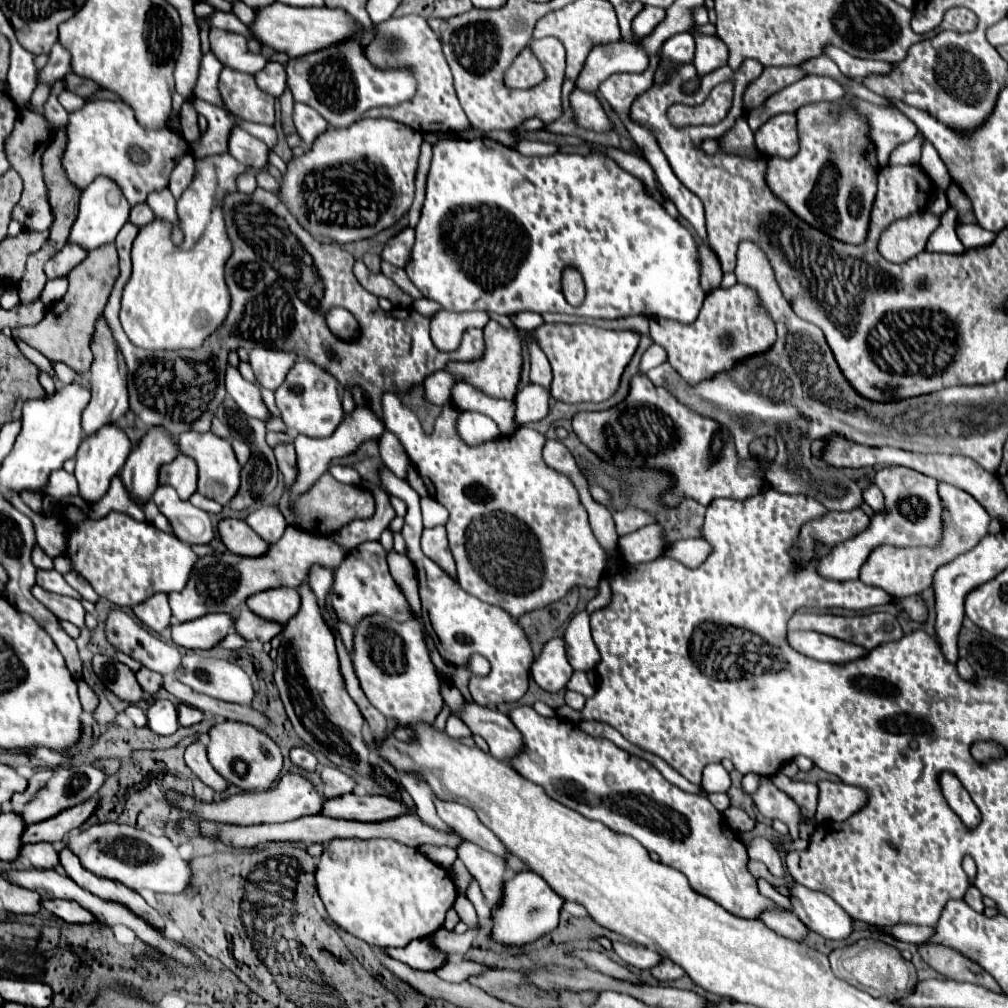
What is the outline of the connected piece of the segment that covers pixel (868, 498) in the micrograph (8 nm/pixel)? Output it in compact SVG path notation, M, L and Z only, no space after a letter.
M869 485L867 489L863 489L863 501L865 501L873 511L881 511L881 509L883 509L883 493L881 493L875 485Z

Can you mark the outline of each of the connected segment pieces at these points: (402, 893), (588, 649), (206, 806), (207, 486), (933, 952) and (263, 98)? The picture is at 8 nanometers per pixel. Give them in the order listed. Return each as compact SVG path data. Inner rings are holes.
M333 839L321 855L315 871L319 897L341 929L373 947L405 947L413 939L433 935L445 921L447 911L457 899L457 885L451 875L421 855L417 849L393 839Z
M585 611L573 617L573 621L567 627L565 641L567 641L567 659L573 669L591 671L597 667L597 663L601 661L601 655L591 639L589 615Z
M285 773L283 779L277 783L277 787L271 787L269 791L263 793L241 793L233 795L227 799L221 799L219 803L201 803L199 799L193 797L183 797L179 793L169 793L169 801L177 809L185 809L189 813L195 813L197 817L209 819L209 821L219 821L219 823L229 823L229 825L259 825L259 823L285 823L293 821L305 815L319 815L323 807L323 797L315 791L315 785L305 779L299 773Z
M187 431L185 435L179 437L179 447L181 447L181 453L197 461L197 467L199 467L199 489L197 491L221 505L227 505L241 485L241 465L235 459L231 443L213 433Z
M925 943L925 945L919 947L919 953L921 953L923 961L927 961L937 973L941 973L947 979L965 981L965 983L973 983L973 985L983 985L989 991L1003 993L989 973L985 973L977 963L973 963L971 959L963 957L961 953L957 953L949 947Z
M225 67L219 77L219 93L229 113L251 123L273 125L275 99L257 87L253 75Z

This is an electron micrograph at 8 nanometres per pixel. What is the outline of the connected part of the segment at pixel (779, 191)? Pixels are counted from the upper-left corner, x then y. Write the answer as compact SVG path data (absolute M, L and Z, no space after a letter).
M811 103L797 111L797 127L801 131L799 153L789 161L767 159L769 189L807 225L841 243L865 243L879 173L867 123L851 109L833 119L831 103Z

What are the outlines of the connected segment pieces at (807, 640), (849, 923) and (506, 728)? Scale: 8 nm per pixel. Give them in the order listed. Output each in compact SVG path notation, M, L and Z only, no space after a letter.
M787 631L787 641L797 653L813 657L817 661L845 663L851 659L859 659L865 653L861 647L855 647L853 643L845 643L815 631Z
M795 885L791 889L791 905L805 927L825 939L841 941L853 931L853 919L845 915L845 911L841 911L841 907L825 893Z
M465 699L457 717L471 729L473 735L481 735L487 741L493 757L509 761L517 755L517 751L521 751L521 733L507 715Z

